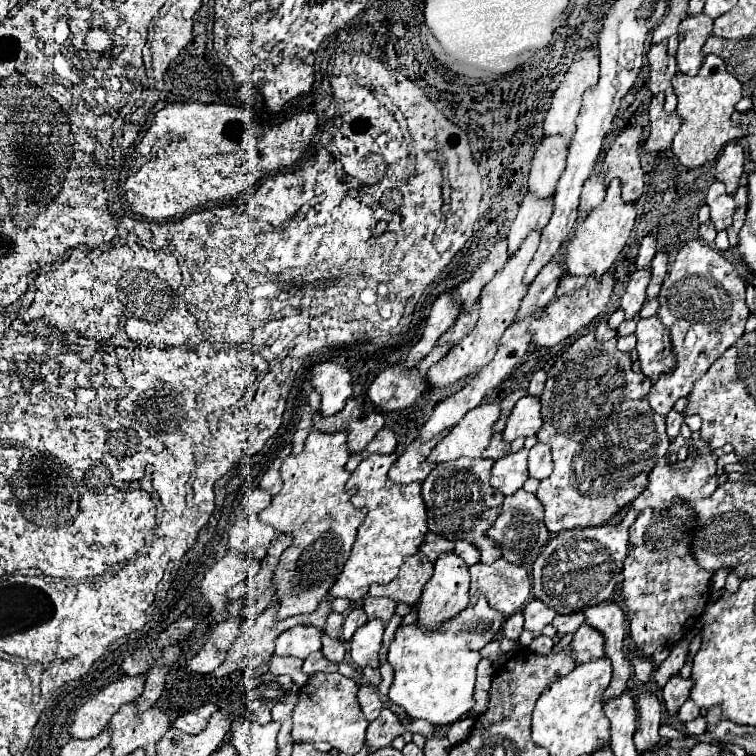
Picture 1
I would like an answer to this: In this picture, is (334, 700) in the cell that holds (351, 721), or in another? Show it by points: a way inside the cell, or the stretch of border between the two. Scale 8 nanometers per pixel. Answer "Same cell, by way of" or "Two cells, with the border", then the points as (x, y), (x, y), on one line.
Same cell, by way of (341, 710)

